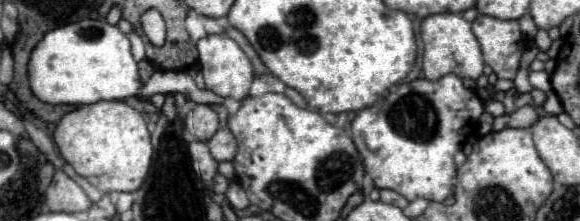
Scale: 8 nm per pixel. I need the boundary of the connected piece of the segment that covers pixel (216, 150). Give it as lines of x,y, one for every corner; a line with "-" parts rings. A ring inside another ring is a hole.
225,128
225,130
217,130
213,138
209,138
205,142
211,150
211,156
217,160
217,162
223,162
223,160
233,160
235,156
235,150
237,150
237,142
233,138
233,134

